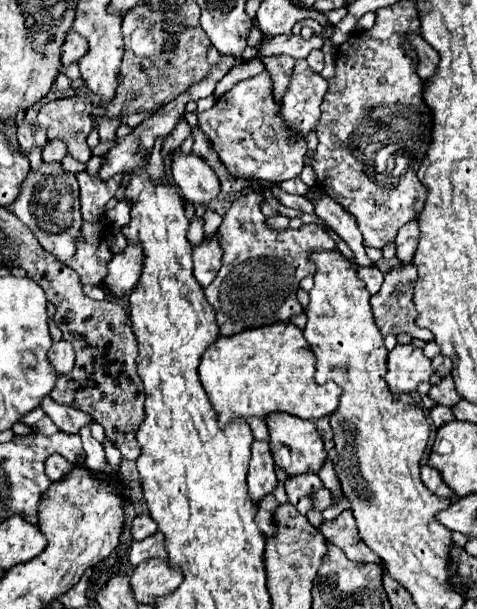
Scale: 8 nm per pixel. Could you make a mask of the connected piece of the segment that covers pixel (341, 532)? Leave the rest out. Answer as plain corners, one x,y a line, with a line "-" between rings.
344,510
336,520
328,520
318,528
328,542
342,548
344,554
354,562
376,562
384,568
384,560
378,560
378,556
364,546
360,540
356,518
352,516
352,510

